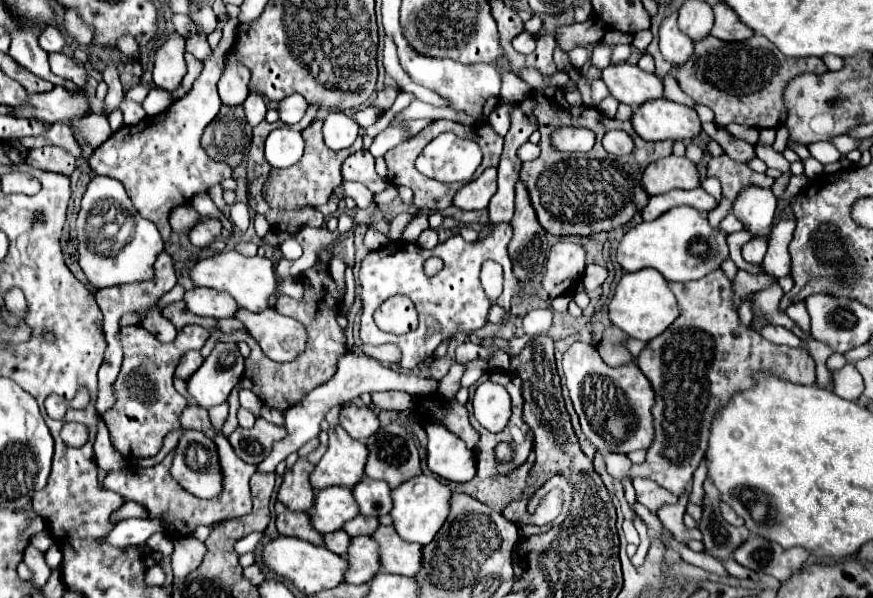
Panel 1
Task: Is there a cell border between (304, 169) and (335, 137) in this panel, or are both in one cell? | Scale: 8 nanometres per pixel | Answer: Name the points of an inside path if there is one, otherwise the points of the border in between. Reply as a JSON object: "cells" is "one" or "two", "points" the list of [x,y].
{"cells":"two","points":[[322,123],[324,143],[331,150],[334,151],[339,151],[351,147],[359,135]]}

